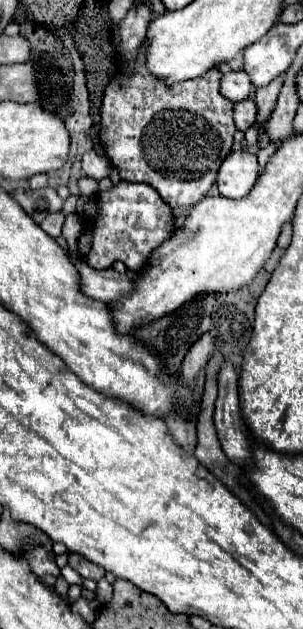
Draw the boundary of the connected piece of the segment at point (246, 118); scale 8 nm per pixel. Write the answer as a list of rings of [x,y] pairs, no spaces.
[[[247,100],[243,104],[235,104],[235,112],[233,112],[233,120],[237,130],[245,132],[249,126],[255,124],[255,114],[257,114],[257,106],[253,100]]]

